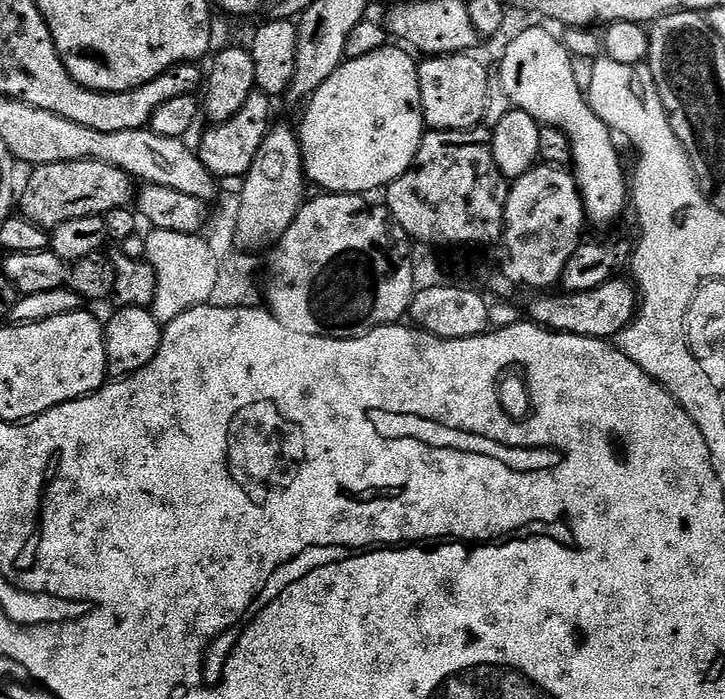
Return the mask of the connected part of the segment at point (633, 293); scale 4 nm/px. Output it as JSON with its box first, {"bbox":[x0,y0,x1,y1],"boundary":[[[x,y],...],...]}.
{"bbox":[527,279,638,341],"boundary":[[[620,279],[607,280],[602,286],[585,292],[564,292],[560,296],[537,295],[540,297],[528,304],[527,319],[550,332],[611,341],[631,322],[638,307],[637,289],[627,279]]]}

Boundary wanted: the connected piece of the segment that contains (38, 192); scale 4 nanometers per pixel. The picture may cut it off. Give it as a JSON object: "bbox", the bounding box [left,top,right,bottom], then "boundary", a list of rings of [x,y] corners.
{"bbox":[18,160,134,230],"boundary":[[[75,160],[38,164],[29,172],[32,173],[24,188],[22,184],[18,196],[18,208],[25,220],[45,230],[57,228],[62,222],[70,222],[74,218],[104,217],[110,210],[129,207],[134,200],[133,177],[106,162]]]}

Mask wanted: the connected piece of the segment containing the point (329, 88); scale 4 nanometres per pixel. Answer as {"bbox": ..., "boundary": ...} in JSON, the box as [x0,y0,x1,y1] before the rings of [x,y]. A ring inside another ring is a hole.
{"bbox":[298,46,426,194],"boundary":[[[385,46],[374,50],[374,54],[366,54],[362,58],[354,58],[353,60],[345,59],[338,70],[334,70],[334,74],[330,74],[330,78],[326,78],[326,82],[322,82],[322,86],[307,101],[308,109],[304,112],[304,121],[298,127],[298,137],[301,148],[301,158],[304,165],[304,174],[309,181],[312,180],[328,194],[369,194],[375,188],[380,190],[387,189],[388,185],[395,182],[402,174],[406,174],[408,167],[414,162],[414,154],[418,154],[418,146],[422,142],[426,131],[424,115],[420,109],[420,91],[418,90],[418,60],[411,51],[405,50],[403,47]]]}

